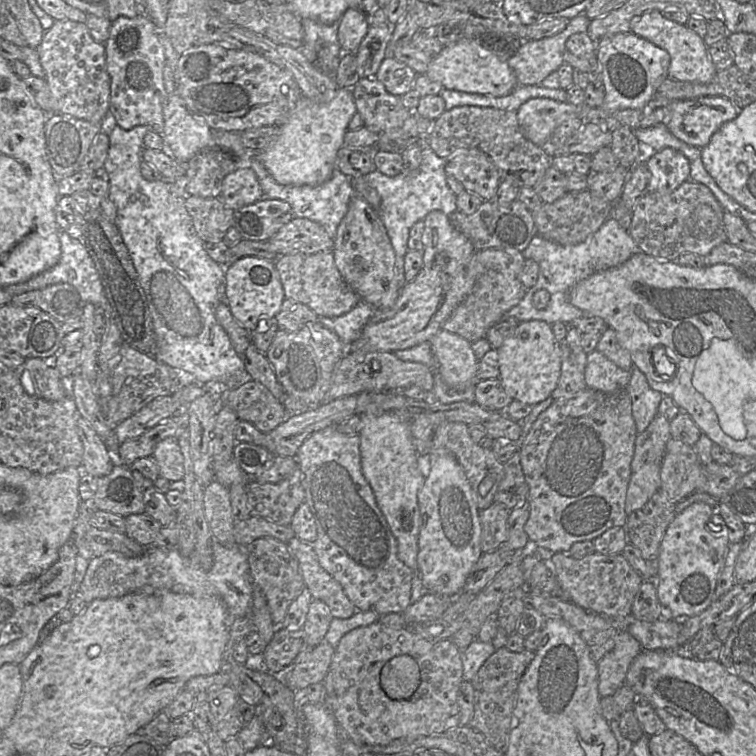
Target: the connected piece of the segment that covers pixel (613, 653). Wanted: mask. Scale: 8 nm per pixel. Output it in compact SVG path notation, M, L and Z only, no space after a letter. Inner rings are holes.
M618 631L613 648L597 663L601 697L612 696L624 684L632 661L641 651L635 637L627 631Z

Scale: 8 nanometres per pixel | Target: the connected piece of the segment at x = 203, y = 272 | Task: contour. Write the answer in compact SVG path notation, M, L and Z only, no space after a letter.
M110 112L102 123L102 132L109 135L110 142L102 173L109 182L108 197L117 208L116 226L132 259L152 317L157 336L154 357L193 382L211 385L212 390L239 386L252 380L227 333L215 318L215 308L222 301L222 297L225 297L225 266L215 262L207 254L205 242L196 233L185 208L185 200L191 195L183 193L180 183L166 181L164 178L149 181L141 174L144 136L152 128L140 125L124 130L116 124Z

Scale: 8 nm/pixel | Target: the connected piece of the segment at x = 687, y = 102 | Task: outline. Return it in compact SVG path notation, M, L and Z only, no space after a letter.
M723 96L675 100L670 104L664 125L681 141L703 148L724 123L738 116L740 110Z

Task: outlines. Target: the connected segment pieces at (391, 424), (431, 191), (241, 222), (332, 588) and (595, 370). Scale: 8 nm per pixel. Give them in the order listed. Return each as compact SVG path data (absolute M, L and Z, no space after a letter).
M397 414L359 416L362 473L397 541L398 559L417 572L418 535L421 525L418 492L430 470L429 455L418 454L407 424Z
M428 146L422 147L422 160L418 169L405 168L399 175L390 177L374 170L364 176L368 185L374 188L381 198L378 215L382 220L395 252L395 273L399 288L406 284L404 258L408 251L408 238L411 227L423 220L431 211L441 211L450 215L457 211L457 196L447 184L446 159L439 157Z
M261 199L233 215L233 226L243 240L267 241L294 218L291 206L279 199Z
M294 536L287 546L297 561L304 586L312 598L323 601L333 618L351 617L357 611L356 607L345 595L341 585L320 566L312 545Z
M598 350L587 355L585 382L587 388L604 393L626 389L631 371L623 370Z

